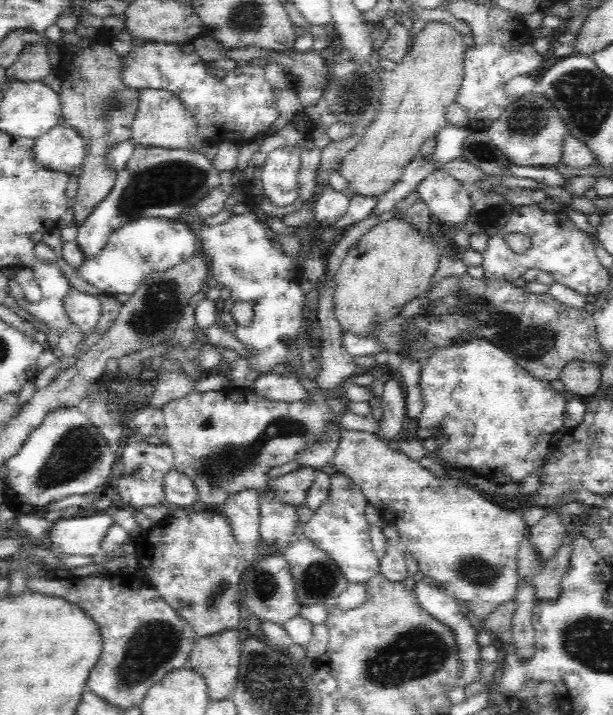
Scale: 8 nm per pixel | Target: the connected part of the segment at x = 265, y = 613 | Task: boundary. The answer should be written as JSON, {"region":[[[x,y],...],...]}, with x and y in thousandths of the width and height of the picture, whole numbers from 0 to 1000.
{"region":[[[460,772],[431,776],[416,789],[401,789],[401,794],[396,796],[396,801],[387,811],[387,828],[392,845],[395,843],[395,853],[429,873],[450,873],[462,877],[470,867],[486,860],[491,850],[480,838],[475,808],[473,793]]]}

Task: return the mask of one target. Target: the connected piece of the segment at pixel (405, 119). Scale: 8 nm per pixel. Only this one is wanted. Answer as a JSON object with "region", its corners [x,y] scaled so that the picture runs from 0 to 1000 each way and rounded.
{"region":[[[701,28],[677,48],[662,78],[638,99],[623,98],[628,134],[623,157],[599,180],[592,196],[550,234],[568,278],[618,278],[636,270],[656,248],[657,236],[687,215],[695,196],[732,176],[728,157],[744,144],[755,113],[762,64],[757,48],[728,28]]]}

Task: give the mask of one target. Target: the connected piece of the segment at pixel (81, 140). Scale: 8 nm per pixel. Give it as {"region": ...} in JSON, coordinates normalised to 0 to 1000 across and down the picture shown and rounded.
{"region":[[[108,168],[59,194],[59,206],[64,229],[106,245],[135,231],[142,213],[139,192]]]}

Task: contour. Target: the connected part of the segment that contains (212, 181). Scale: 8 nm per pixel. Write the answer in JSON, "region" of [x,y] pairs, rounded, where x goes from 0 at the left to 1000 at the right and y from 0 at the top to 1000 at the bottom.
{"region":[[[222,201],[206,236],[189,245],[179,273],[126,322],[122,340],[137,358],[135,369],[163,358],[183,324],[214,308],[250,302],[294,306],[297,299],[315,297],[333,276],[361,264],[359,242],[347,224],[325,210],[274,210]]]}

